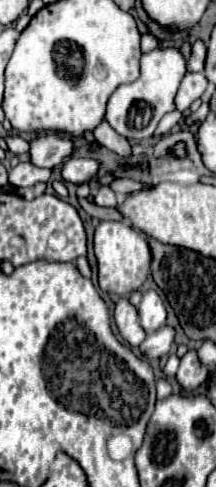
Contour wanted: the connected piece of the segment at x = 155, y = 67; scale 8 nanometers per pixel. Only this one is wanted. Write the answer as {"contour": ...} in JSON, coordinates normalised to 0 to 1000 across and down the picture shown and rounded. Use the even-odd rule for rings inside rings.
{"contour":[[[718,99],[699,107],[671,107],[653,115],[653,156],[616,168],[616,172],[569,172],[551,177],[505,209],[495,209],[495,251],[514,255],[514,263],[597,283],[597,287],[662,287],[662,283],[699,283],[718,275],[718,263],[736,255],[736,246],[773,234],[773,230],[801,230],[810,226],[810,193],[829,185],[829,168],[847,164],[866,148],[866,123],[847,115],[847,107],[829,99]],[[625,209],[681,209],[699,222],[708,222],[708,238],[699,238],[699,251],[681,255],[634,255],[634,251],[606,251],[606,222]]]}

